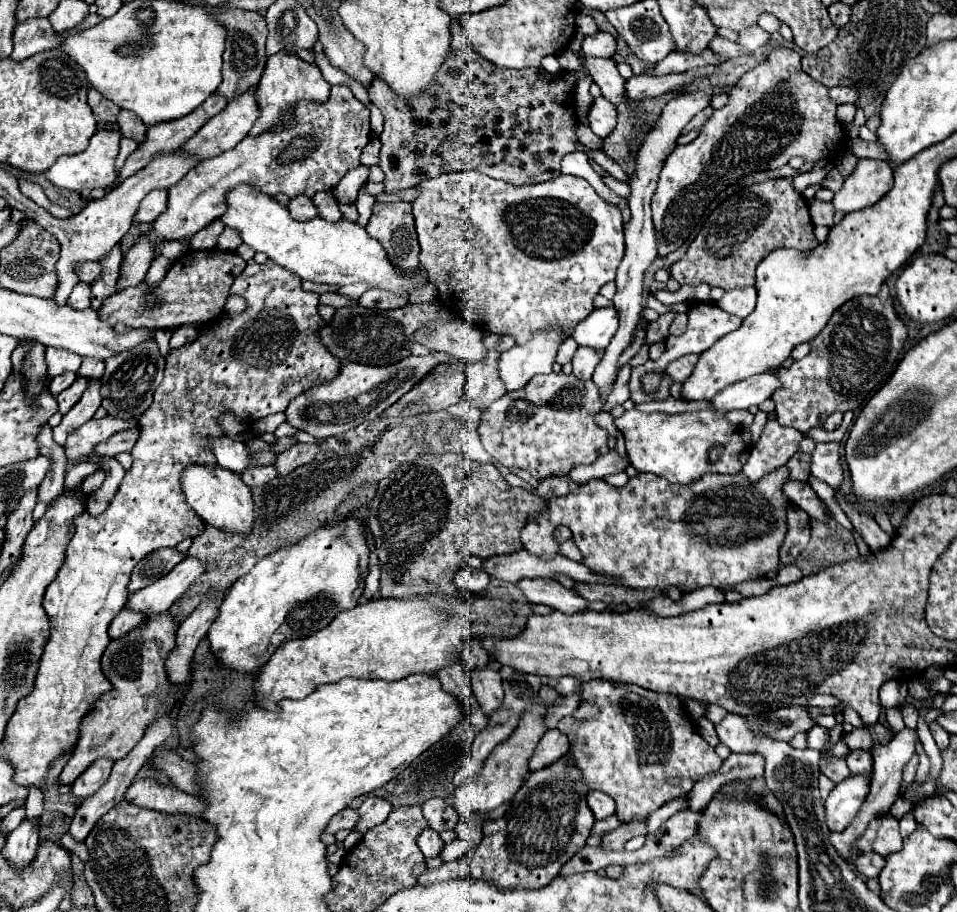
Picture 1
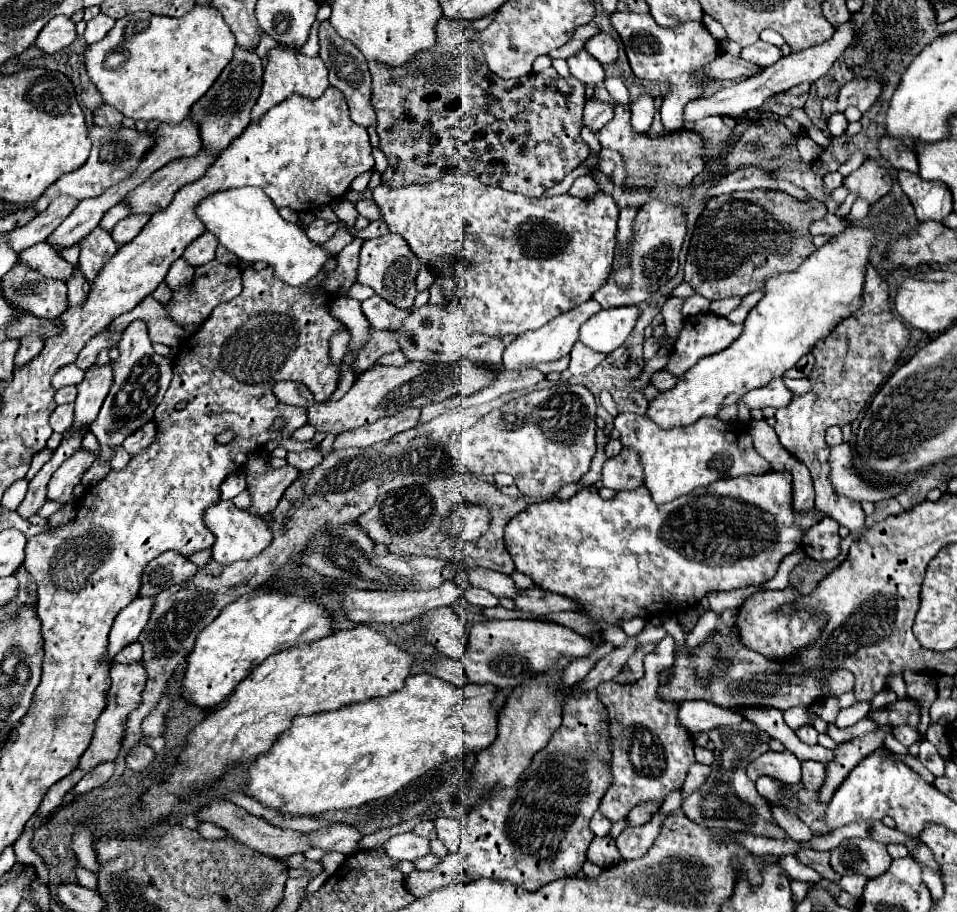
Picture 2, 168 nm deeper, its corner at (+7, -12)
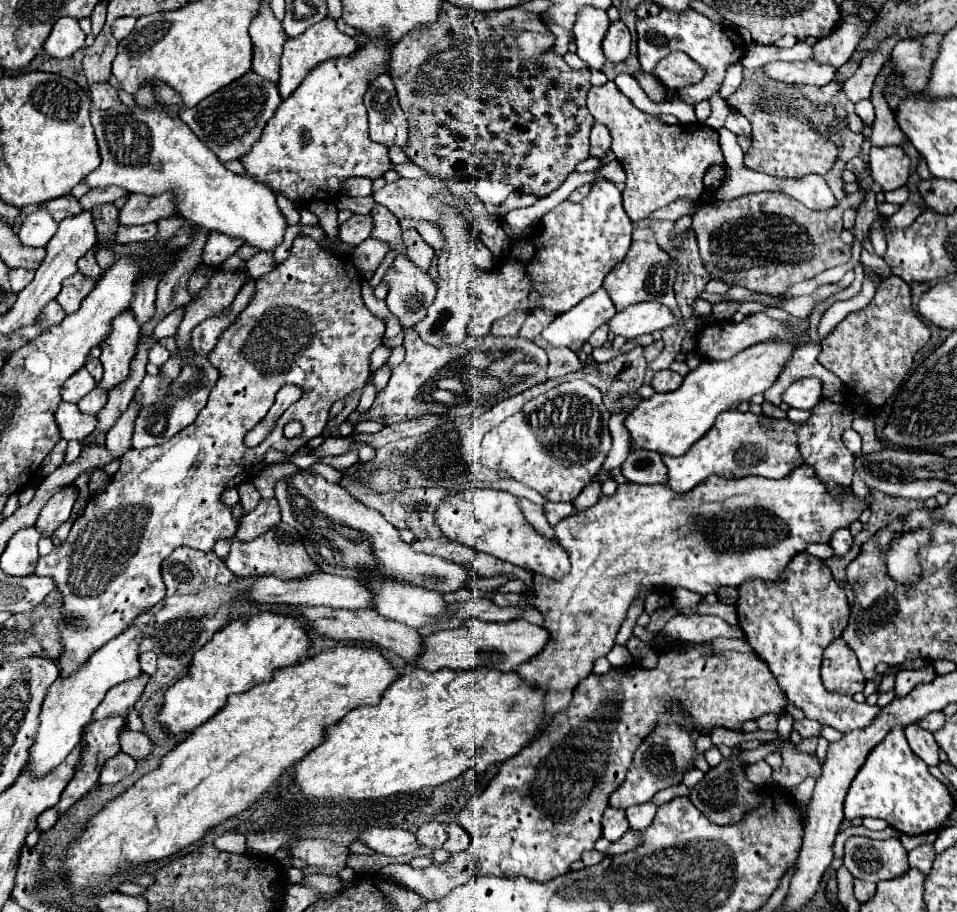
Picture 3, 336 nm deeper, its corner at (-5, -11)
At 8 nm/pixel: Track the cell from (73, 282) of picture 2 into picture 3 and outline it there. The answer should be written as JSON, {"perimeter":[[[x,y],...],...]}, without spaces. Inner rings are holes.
{"perimeter":[[[96,248],[88,250],[80,260],[78,260],[78,268],[82,274],[90,276],[90,278],[100,278],[102,276],[102,268],[96,262]]]}

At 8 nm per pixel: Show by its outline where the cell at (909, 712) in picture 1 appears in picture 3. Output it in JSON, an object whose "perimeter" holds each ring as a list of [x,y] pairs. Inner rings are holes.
{"perimeter":[[[912,724],[912,726],[906,726],[906,738],[908,738],[912,752],[920,760],[924,760],[928,766],[938,764],[938,744],[936,744],[932,732],[922,730],[916,724]]]}

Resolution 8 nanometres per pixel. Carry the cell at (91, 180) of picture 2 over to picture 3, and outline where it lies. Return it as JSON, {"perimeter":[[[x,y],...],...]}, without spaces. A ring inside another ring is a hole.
{"perimeter":[[[122,104],[112,110],[94,110],[90,116],[102,156],[102,164],[86,176],[86,182],[92,188],[104,188],[114,184],[126,188],[128,192],[140,192],[148,196],[172,192],[178,214],[196,226],[244,238],[248,244],[260,250],[274,250],[282,242],[288,224],[276,204],[274,192],[262,184],[256,184],[248,176],[238,176],[230,172],[178,116],[164,114],[164,108],[146,108],[146,112],[132,112]]]}

